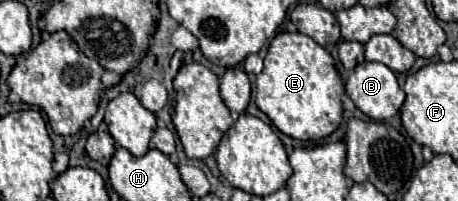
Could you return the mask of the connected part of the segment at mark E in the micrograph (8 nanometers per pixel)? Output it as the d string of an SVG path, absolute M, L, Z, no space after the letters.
M279 33L267 51L265 67L257 75L257 107L271 123L293 139L323 139L341 123L341 97L345 85L335 69L333 57L303 33Z

